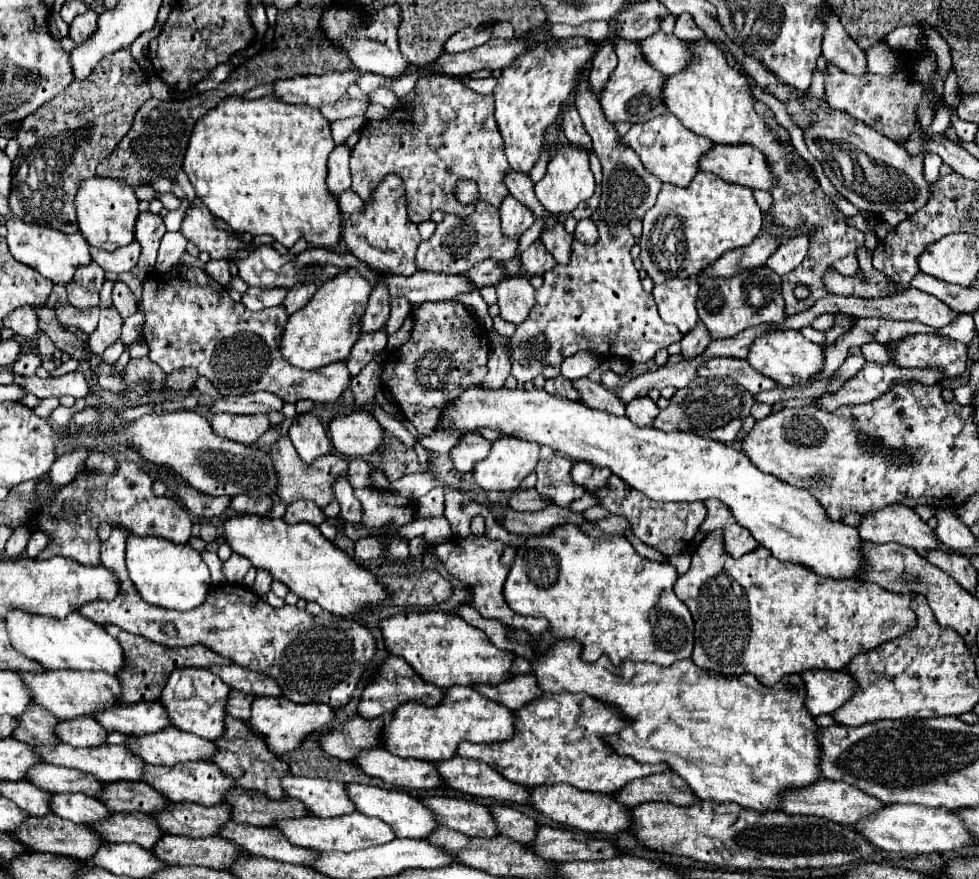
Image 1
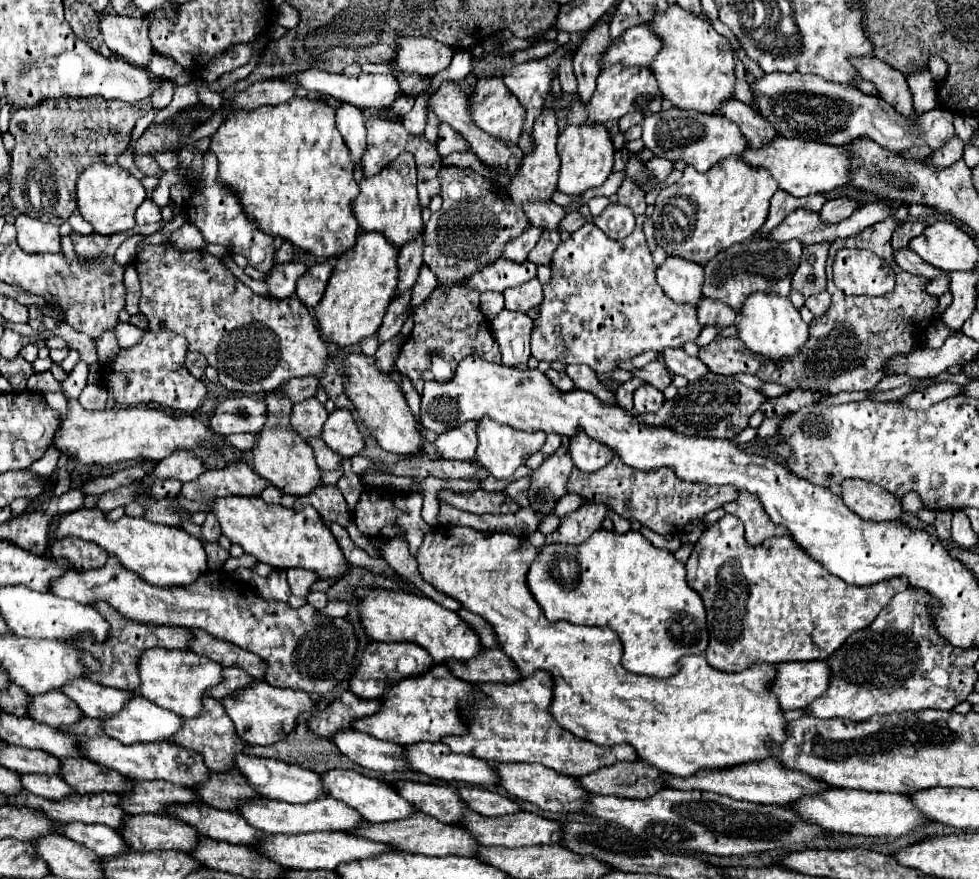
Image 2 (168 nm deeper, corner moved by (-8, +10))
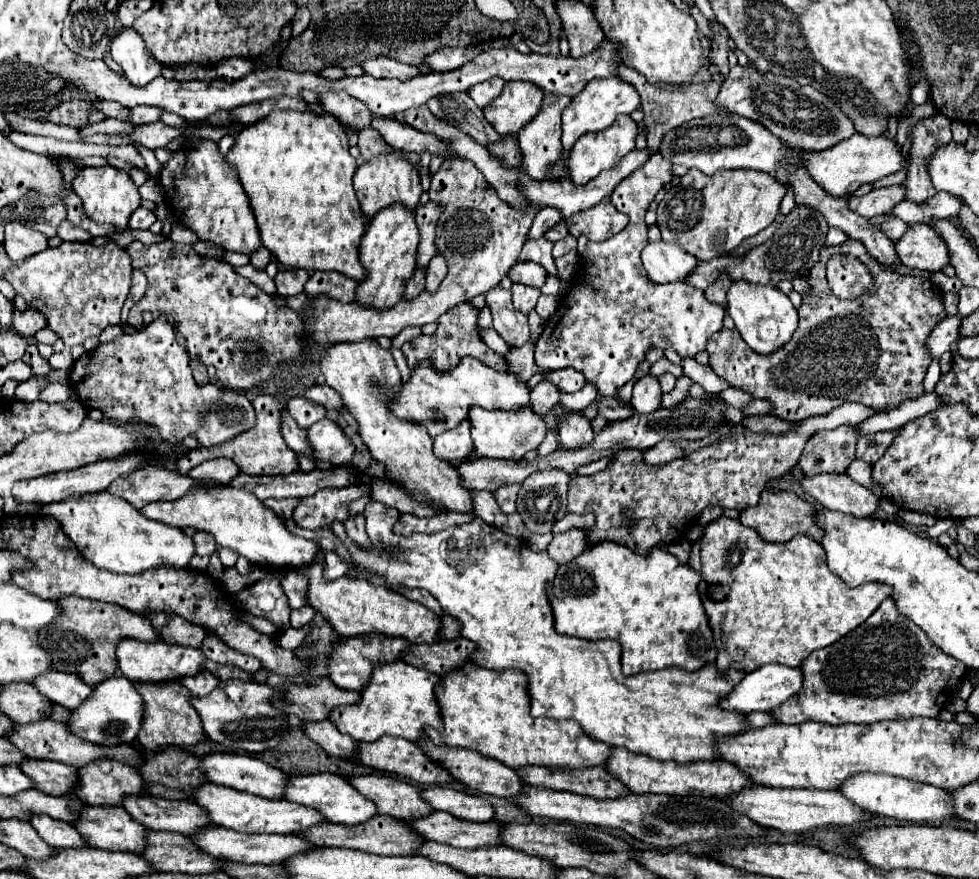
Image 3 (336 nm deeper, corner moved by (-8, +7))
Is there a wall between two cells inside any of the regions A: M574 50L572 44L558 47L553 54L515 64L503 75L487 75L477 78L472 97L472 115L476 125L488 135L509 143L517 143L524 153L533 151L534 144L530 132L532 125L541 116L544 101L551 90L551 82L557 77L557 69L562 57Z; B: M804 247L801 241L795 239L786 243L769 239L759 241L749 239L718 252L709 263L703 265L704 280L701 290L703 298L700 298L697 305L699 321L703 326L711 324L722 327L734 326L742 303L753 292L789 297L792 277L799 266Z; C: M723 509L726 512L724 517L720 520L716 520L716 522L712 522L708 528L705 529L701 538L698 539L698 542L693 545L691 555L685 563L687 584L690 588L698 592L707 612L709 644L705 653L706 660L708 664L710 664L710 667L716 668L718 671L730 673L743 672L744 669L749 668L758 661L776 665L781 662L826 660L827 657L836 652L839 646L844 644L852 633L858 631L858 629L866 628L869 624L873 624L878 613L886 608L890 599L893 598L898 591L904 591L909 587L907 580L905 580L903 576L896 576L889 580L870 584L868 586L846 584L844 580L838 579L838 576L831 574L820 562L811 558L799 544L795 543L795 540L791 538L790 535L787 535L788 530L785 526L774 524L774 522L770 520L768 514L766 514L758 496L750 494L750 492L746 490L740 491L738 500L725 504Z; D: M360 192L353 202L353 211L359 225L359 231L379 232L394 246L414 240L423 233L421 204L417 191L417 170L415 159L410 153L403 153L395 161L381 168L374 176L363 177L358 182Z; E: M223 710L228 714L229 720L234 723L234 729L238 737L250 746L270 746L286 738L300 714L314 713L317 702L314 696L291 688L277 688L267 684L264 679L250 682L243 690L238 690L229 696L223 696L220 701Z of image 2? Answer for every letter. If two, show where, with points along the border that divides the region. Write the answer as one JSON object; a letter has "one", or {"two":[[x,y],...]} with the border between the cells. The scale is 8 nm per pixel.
{"A":{"two":[[500,76],[499,78],[502,83],[517,98],[525,110],[523,126],[517,142]]},"B":{"two":[[703,297],[720,299],[737,312]]},"C":{"two":[[726,513],[735,515],[742,522],[744,537],[751,544],[786,535]]},"D":"one","E":"one"}

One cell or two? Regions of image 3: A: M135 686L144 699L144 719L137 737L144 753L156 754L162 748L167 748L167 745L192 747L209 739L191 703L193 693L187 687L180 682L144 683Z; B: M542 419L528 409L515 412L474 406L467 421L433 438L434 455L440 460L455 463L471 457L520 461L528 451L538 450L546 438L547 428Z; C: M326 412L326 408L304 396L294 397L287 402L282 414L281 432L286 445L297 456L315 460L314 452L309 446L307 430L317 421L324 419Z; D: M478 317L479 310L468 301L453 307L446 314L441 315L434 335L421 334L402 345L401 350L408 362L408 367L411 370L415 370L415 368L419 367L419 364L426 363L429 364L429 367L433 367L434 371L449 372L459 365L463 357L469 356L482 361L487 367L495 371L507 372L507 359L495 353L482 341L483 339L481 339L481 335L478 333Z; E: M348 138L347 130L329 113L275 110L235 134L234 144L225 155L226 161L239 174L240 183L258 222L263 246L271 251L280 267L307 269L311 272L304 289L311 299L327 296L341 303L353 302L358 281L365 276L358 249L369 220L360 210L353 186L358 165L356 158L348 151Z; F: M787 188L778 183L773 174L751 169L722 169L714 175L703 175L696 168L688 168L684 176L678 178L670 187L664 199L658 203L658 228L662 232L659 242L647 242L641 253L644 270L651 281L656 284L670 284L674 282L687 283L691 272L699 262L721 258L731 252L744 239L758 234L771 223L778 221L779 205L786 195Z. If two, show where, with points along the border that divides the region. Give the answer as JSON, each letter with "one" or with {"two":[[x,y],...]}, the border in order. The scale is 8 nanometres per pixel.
{"A":"one","B":{"two":[[467,419],[470,424],[470,438],[472,440],[474,456]]},"C":{"two":[[285,410],[299,426],[306,430]]},"D":"one","E":{"two":[[311,272],[315,270],[336,270],[357,282]]},"F":{"two":[[662,240],[675,242],[685,252],[689,252],[699,261]]}}

